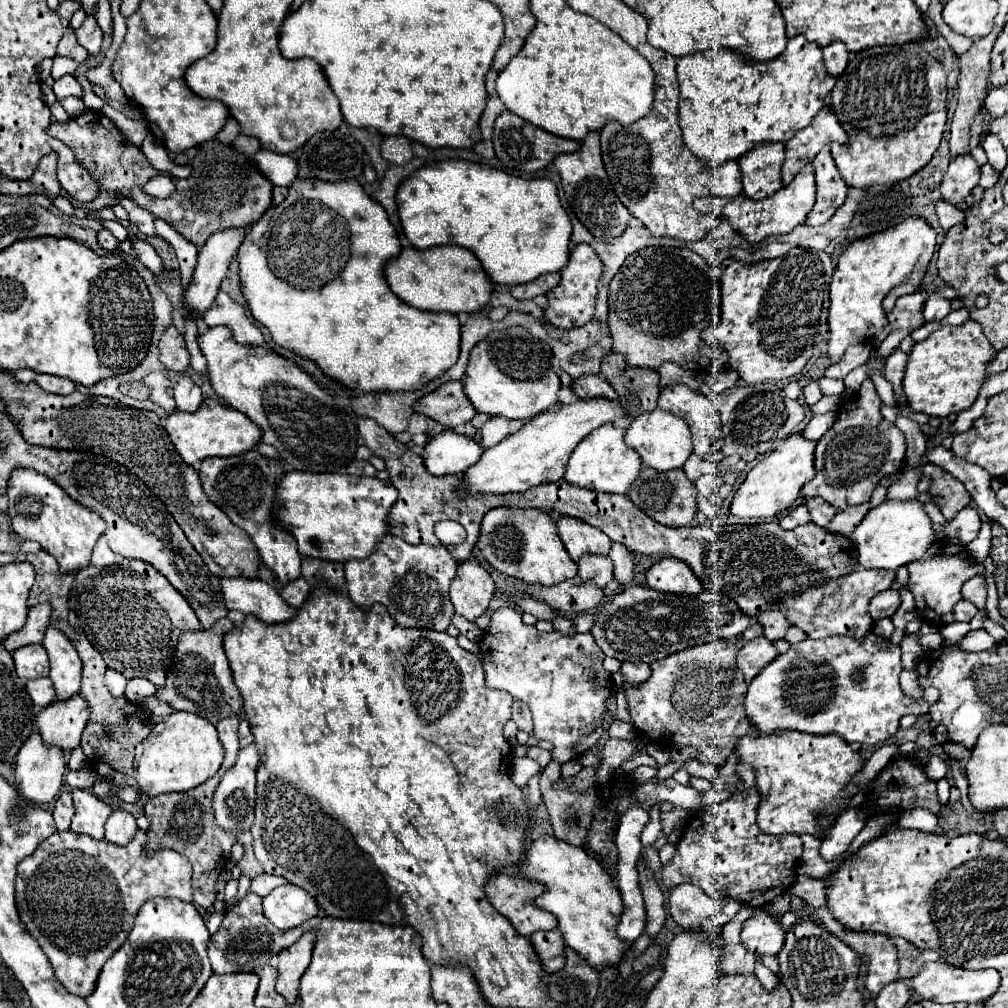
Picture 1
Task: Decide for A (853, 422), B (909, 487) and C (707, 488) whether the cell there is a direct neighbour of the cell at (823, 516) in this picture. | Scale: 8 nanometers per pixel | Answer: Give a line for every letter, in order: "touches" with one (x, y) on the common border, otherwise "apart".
A: touches (823, 500)
B: apart
C: apart

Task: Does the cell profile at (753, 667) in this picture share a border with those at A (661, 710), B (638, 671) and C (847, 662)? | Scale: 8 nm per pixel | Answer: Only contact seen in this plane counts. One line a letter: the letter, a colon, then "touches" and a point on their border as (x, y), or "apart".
A: touches (737, 654)
B: apart
C: touches (763, 668)

